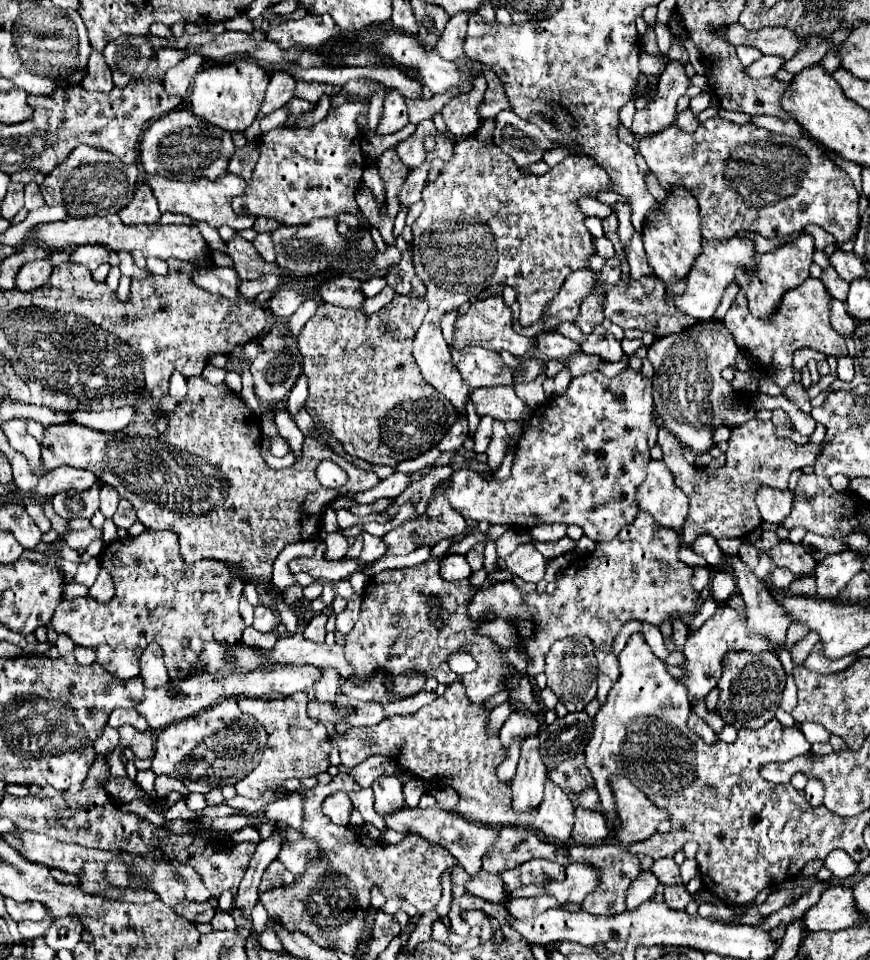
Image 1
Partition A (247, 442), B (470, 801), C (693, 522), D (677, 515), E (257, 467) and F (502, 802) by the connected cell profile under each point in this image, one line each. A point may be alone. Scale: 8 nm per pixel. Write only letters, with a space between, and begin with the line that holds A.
A E
B F
C
D

